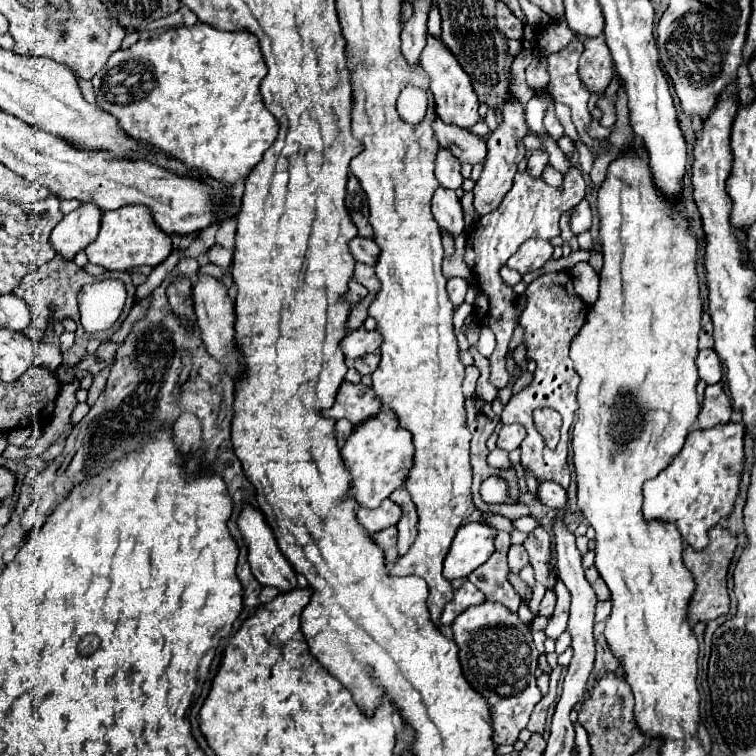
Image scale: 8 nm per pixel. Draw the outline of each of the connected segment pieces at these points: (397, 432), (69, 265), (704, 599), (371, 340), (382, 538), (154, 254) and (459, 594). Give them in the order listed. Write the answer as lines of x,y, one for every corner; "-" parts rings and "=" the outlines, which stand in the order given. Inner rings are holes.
385,410
361,426
355,426
341,450
341,456
347,470
351,472
351,494
357,498
357,504
365,508
377,508
385,498
391,496
393,490
401,488
413,466
413,452
415,448
409,430
397,422
397,416
387,414
=
55,256
51,262
39,266
37,270
25,274
25,276
21,278
21,284
19,284
17,290
13,292
15,296
23,298
23,300
29,304
31,312
33,312
33,322
31,322
31,326
25,330
25,336
29,336
35,346
39,346
39,344
43,342
43,338
45,338
45,330
47,330
49,318
53,318
53,320
57,320
57,322
61,322
63,318
73,318
73,320
77,322
77,336
79,336
79,338
101,338
101,340
105,342
105,340
121,326
121,320
123,320
123,318
119,318
113,328
109,328
109,330
105,330
105,332
99,332
99,334
87,334
85,328
79,324
77,294
79,294
79,290
81,290
83,284
89,284
89,282
95,282
95,280
97,280
95,276
89,276
89,274
87,274
83,268
79,268
75,262
65,262
65,260
61,260
59,256
=
715,526
709,530
709,546
707,550
695,552
693,548
685,548
683,552
683,564
691,570
695,578
695,594
689,602
689,620
691,622
709,622
719,616
725,616
729,612
729,596
727,596
727,568
733,560
737,538
723,526
=
357,328
341,340
341,348
349,362
353,362
365,354
377,352
379,346
381,346
381,334
377,334
377,330
369,332
365,328
=
385,528
385,530
377,532
377,534
373,534
373,538
385,550
385,560
387,562
397,560
397,528
=
127,204
111,212
103,212
101,218
101,230
97,240
85,250
87,260
91,264
103,266
107,270
119,270
125,272
129,268
137,266
157,266
161,264
173,250
169,234
165,234
149,214
147,206
141,204
=
467,580
467,582
463,582
463,586
461,586
459,590
455,590
453,600
445,604
439,622
441,622
441,624
451,624
463,610
467,610
469,606
483,604
483,602
485,602
485,596
481,594
481,590
475,588
475,586

